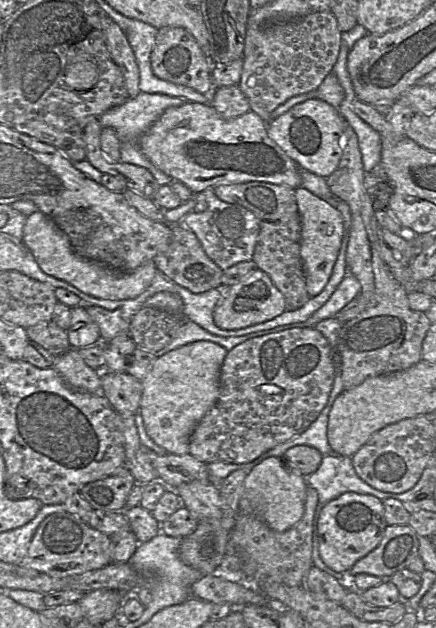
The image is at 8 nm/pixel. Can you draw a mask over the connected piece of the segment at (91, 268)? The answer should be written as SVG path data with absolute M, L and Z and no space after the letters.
M39 210L27 217L23 227L23 241L44 273L63 280L81 292L99 299L134 299L151 285L157 270L153 261L145 262L137 269L125 272L80 257L73 250L66 234Z

